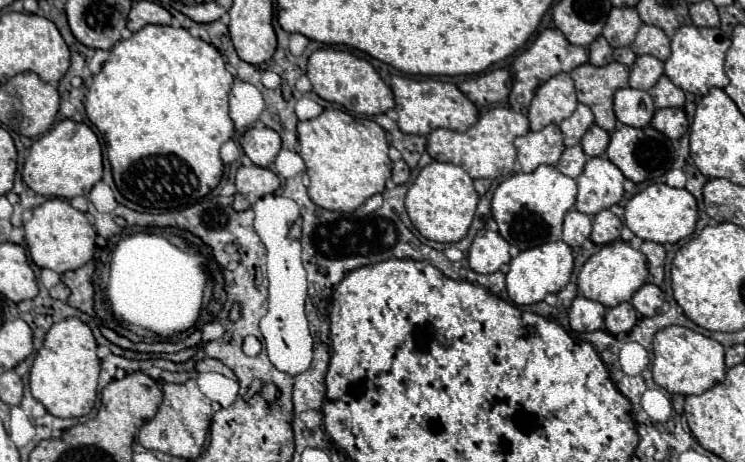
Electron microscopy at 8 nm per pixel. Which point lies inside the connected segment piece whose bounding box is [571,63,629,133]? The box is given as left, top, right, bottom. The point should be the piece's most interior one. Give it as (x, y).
(595, 86)

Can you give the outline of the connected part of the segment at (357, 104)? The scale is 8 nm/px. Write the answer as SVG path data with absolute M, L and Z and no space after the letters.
M331 47L313 51L309 57L309 63L307 63L307 77L313 85L313 91L321 99L331 101L331 103L339 103L351 113L371 117L371 115L379 115L379 113L385 113L387 109L395 107L393 93L383 83L383 79L375 71L375 67L369 61L359 59L349 51L335 51Z

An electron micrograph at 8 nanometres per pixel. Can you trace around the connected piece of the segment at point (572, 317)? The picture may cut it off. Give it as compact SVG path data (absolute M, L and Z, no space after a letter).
M577 295L569 307L569 323L571 323L571 329L577 333L601 329L603 317L605 317L605 307L597 301L585 299L583 295Z

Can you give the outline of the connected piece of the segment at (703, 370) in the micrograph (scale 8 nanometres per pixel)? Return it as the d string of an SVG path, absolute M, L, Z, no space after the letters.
M671 325L655 333L653 339L653 379L669 393L699 395L725 379L725 347L711 337L695 333L687 327Z

